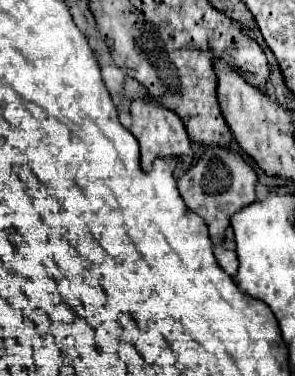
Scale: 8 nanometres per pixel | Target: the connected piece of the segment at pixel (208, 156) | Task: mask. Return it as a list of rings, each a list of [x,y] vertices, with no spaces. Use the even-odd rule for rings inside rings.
[[[208,147],[206,153],[200,157],[200,161],[188,169],[182,171],[180,163],[174,169],[174,177],[180,189],[180,195],[186,203],[188,209],[192,209],[194,213],[198,213],[208,229],[210,229],[210,239],[214,245],[222,243],[224,239],[224,231],[230,225],[230,217],[244,209],[246,205],[250,205],[252,201],[256,201],[256,173],[254,169],[234,151],[230,149],[216,149],[216,147]]]

